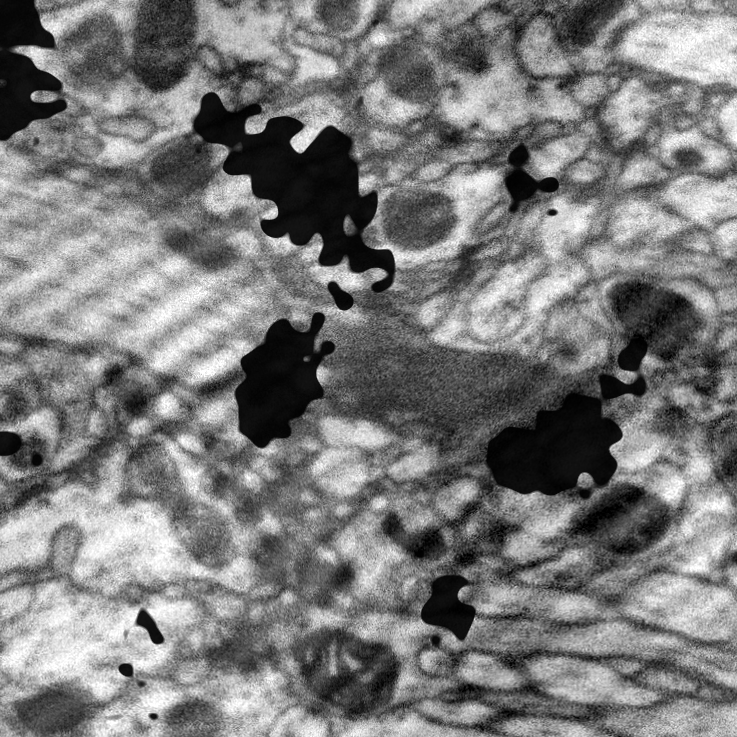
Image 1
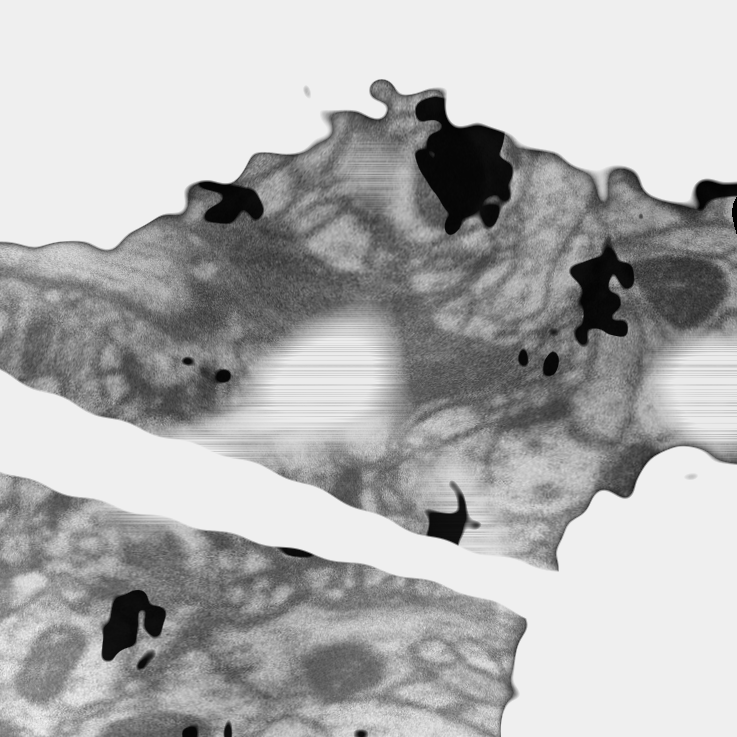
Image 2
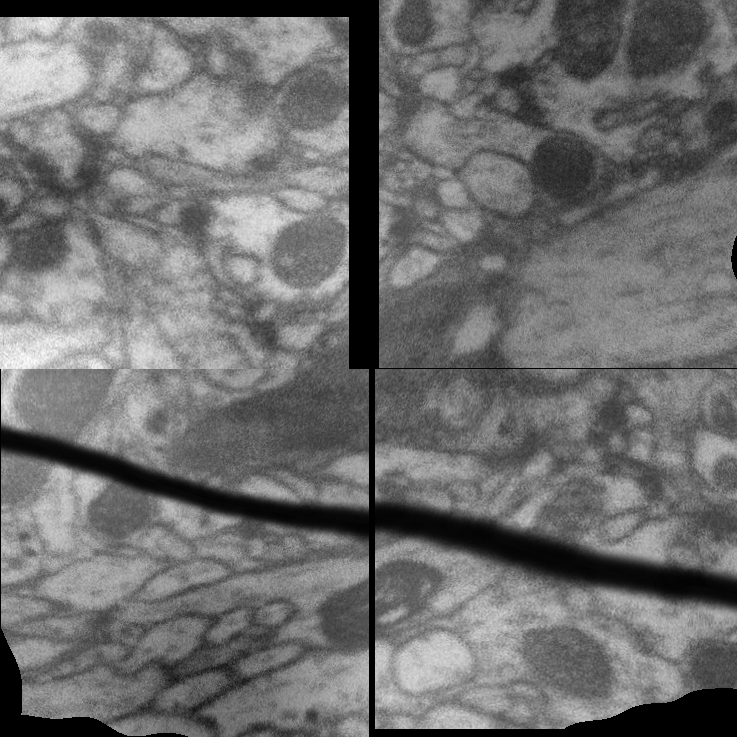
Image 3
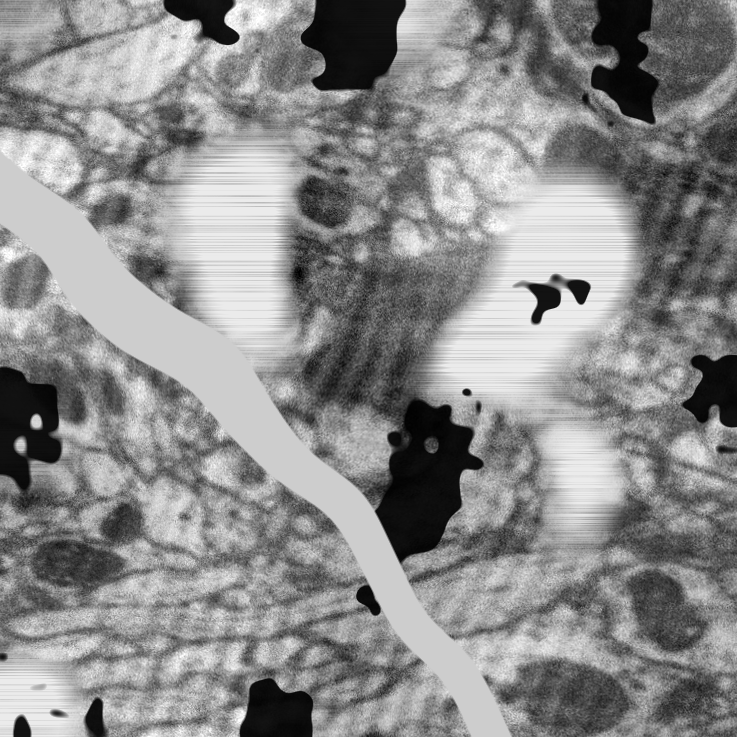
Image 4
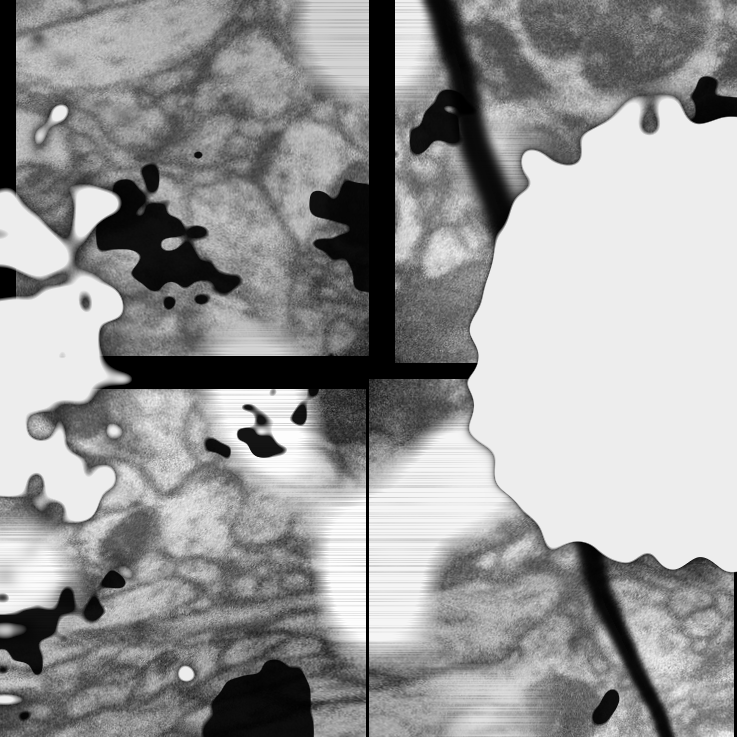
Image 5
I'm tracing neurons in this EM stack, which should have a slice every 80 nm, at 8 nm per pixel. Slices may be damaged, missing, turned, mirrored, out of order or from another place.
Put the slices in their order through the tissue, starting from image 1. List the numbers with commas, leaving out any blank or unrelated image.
1, 3, 2, 5, 4

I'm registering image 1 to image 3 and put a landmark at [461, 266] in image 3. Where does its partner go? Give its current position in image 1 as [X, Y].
[278, 284]

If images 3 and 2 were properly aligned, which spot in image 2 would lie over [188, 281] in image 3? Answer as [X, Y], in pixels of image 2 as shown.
[545, 197]

